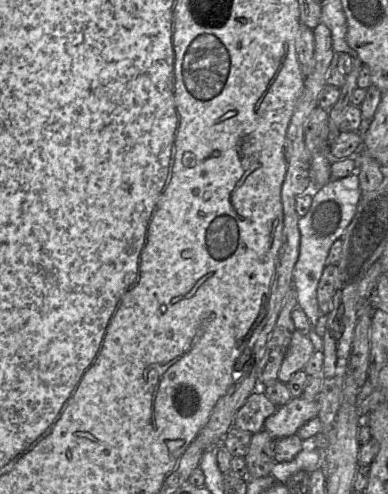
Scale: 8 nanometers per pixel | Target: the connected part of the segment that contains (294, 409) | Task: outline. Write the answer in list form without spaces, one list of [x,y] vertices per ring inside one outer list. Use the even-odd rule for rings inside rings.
[[[301,396],[292,398],[287,404],[277,407],[276,412],[265,420],[263,430],[274,439],[296,434],[310,419],[318,416],[318,400],[307,400]]]

